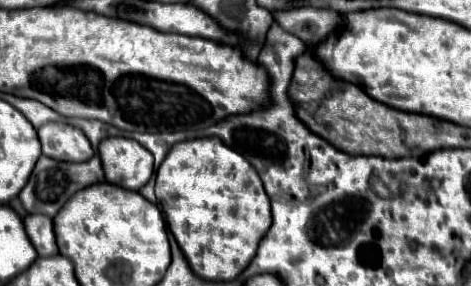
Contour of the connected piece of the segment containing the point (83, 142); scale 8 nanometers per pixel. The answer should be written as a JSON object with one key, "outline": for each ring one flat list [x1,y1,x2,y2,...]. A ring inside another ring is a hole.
{"outline":[[45,123,37,129,43,155,59,161,87,161,93,155,89,139,81,129,67,123]]}

